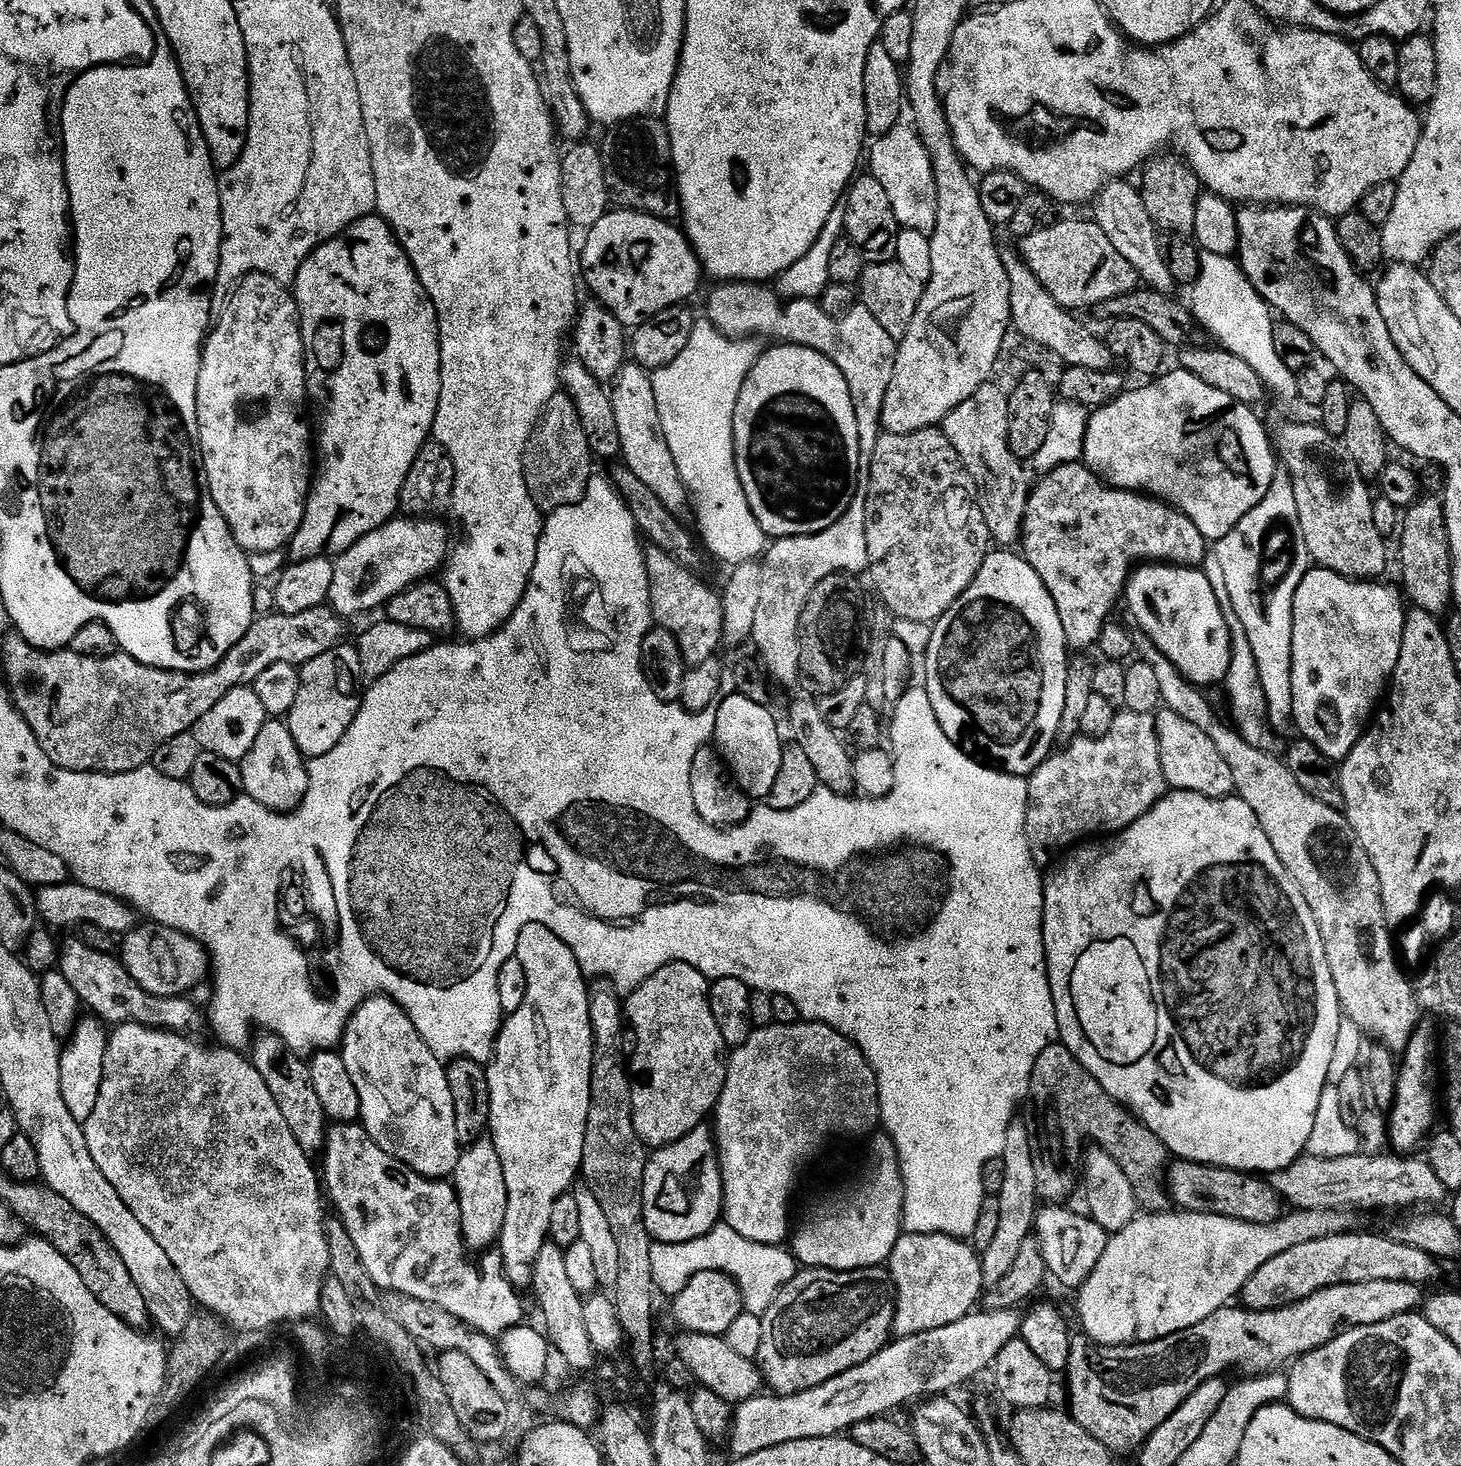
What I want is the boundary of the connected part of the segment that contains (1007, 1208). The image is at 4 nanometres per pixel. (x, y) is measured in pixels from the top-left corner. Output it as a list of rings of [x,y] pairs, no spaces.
[[[1013,1122],[1008,1128],[1008,1137],[1002,1157],[1006,1166],[1006,1178],[1002,1182],[1002,1190],[998,1193],[1000,1200],[1000,1217],[996,1220],[996,1229],[988,1240],[984,1252],[980,1256],[980,1265],[984,1275],[985,1285],[995,1286],[1010,1272],[1010,1266],[1014,1266],[1014,1258],[1018,1258],[1018,1250],[1033,1235],[1036,1214],[1038,1211],[1038,1193],[1036,1190],[1036,1167],[1032,1146],[1034,1140],[1030,1135],[1030,1128],[1020,1122]]]

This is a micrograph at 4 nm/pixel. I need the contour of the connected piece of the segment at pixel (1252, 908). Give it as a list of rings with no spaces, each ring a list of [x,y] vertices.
[[[1169,791],[1149,812],[1142,814],[1142,818],[1138,818],[1123,832],[1115,833],[1111,840],[1112,852],[1107,852],[1102,845],[1096,844],[1100,842],[1089,843],[1092,844],[1089,848],[1081,847],[1079,850],[1069,851],[1065,855],[1069,856],[1064,861],[1061,859],[1051,869],[1053,872],[1049,876],[1047,873],[1043,877],[1044,953],[1048,963],[1050,990],[1056,1000],[1058,1030],[1060,1031],[1059,1043],[1068,1048],[1070,1054],[1074,1054],[1074,1058],[1078,1058],[1078,1062],[1082,1062],[1084,1069],[1100,1083],[1102,1090],[1106,1090],[1106,1094],[1110,1094],[1110,1098],[1114,1098],[1118,1103],[1124,1105],[1136,1119],[1141,1120],[1162,1141],[1169,1153],[1172,1153],[1175,1157],[1212,1164],[1214,1167],[1232,1168],[1240,1172],[1271,1174],[1280,1171],[1292,1164],[1297,1157],[1305,1155],[1310,1142],[1310,1133],[1314,1130],[1314,1118],[1318,1114],[1318,1102],[1322,1098],[1325,1088],[1329,1087],[1330,1084],[1330,1062],[1334,1062],[1334,1046],[1338,1046],[1338,1030],[1342,1019],[1338,990],[1334,990],[1334,974],[1330,974],[1330,962],[1326,962],[1326,950],[1322,942],[1322,934],[1318,930],[1318,922],[1314,918],[1302,890],[1278,858],[1266,830],[1262,830],[1262,826],[1258,822],[1254,810],[1250,810],[1248,803],[1235,794],[1221,798],[1218,796],[1203,796],[1197,792]]]

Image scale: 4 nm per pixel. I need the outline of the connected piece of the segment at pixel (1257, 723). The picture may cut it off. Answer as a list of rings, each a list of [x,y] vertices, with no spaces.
[[[1214,548],[1209,549],[1202,565],[1204,576],[1214,587],[1215,597],[1222,606],[1223,616],[1226,618],[1227,625],[1230,626],[1232,640],[1232,658],[1230,670],[1224,679],[1224,687],[1230,694],[1230,704],[1232,706],[1232,718],[1237,731],[1244,741],[1249,742],[1250,746],[1260,749],[1263,752],[1277,753],[1278,736],[1277,731],[1272,727],[1268,720],[1268,703],[1266,702],[1265,691],[1262,688],[1257,662],[1254,659],[1253,647],[1250,646],[1249,635],[1246,634],[1245,626],[1239,619],[1237,611],[1234,610],[1230,599],[1230,592],[1226,587],[1226,578],[1223,577],[1223,567],[1219,564],[1219,557]]]

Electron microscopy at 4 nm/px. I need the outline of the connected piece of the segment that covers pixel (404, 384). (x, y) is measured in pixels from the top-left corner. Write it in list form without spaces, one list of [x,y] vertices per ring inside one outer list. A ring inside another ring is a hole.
[[[379,214],[366,216],[354,222],[340,236],[320,244],[308,255],[306,262],[296,275],[294,285],[296,305],[300,311],[300,329],[304,339],[304,355],[308,362],[309,373],[314,374],[314,387],[310,392],[310,400],[320,411],[320,428],[318,424],[318,471],[315,473],[312,490],[304,504],[302,526],[294,534],[290,545],[293,561],[308,560],[311,556],[327,554],[335,558],[354,546],[366,534],[378,530],[397,515],[400,506],[402,486],[418,458],[418,454],[429,443],[432,436],[434,418],[438,414],[438,398],[442,390],[442,354],[440,353],[440,323],[434,310],[434,302],[426,294],[422,282],[416,276],[414,266],[406,254],[406,250],[396,239],[396,233]]]

